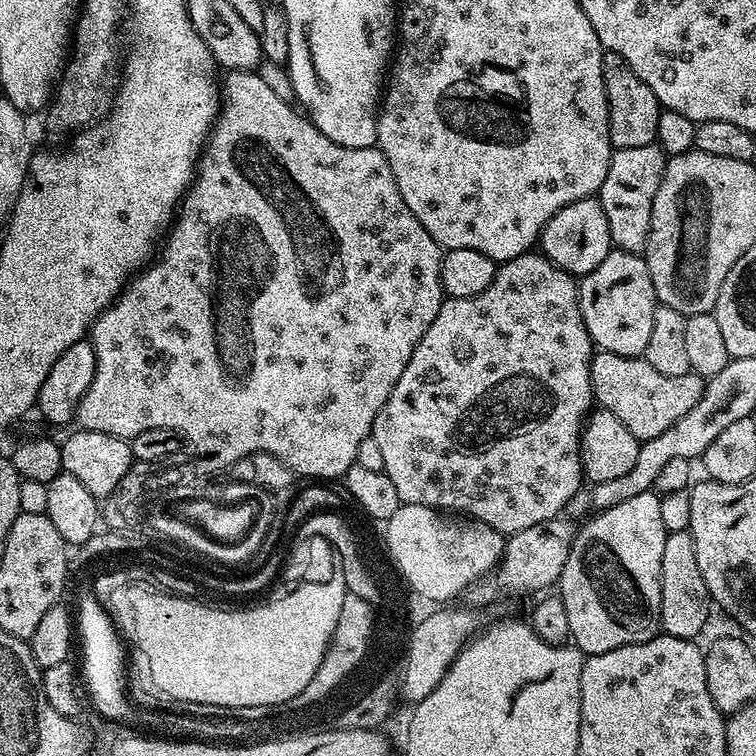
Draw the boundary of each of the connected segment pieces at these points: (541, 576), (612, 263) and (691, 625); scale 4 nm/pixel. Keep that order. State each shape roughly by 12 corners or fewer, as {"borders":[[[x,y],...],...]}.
{"borders":[[[552,520],[504,541],[500,562],[463,593],[480,610],[559,581],[577,525]],[[608,252],[579,281],[602,352],[643,357],[658,303],[647,259]],[[692,533],[662,546],[660,627],[696,640],[713,611]]]}

